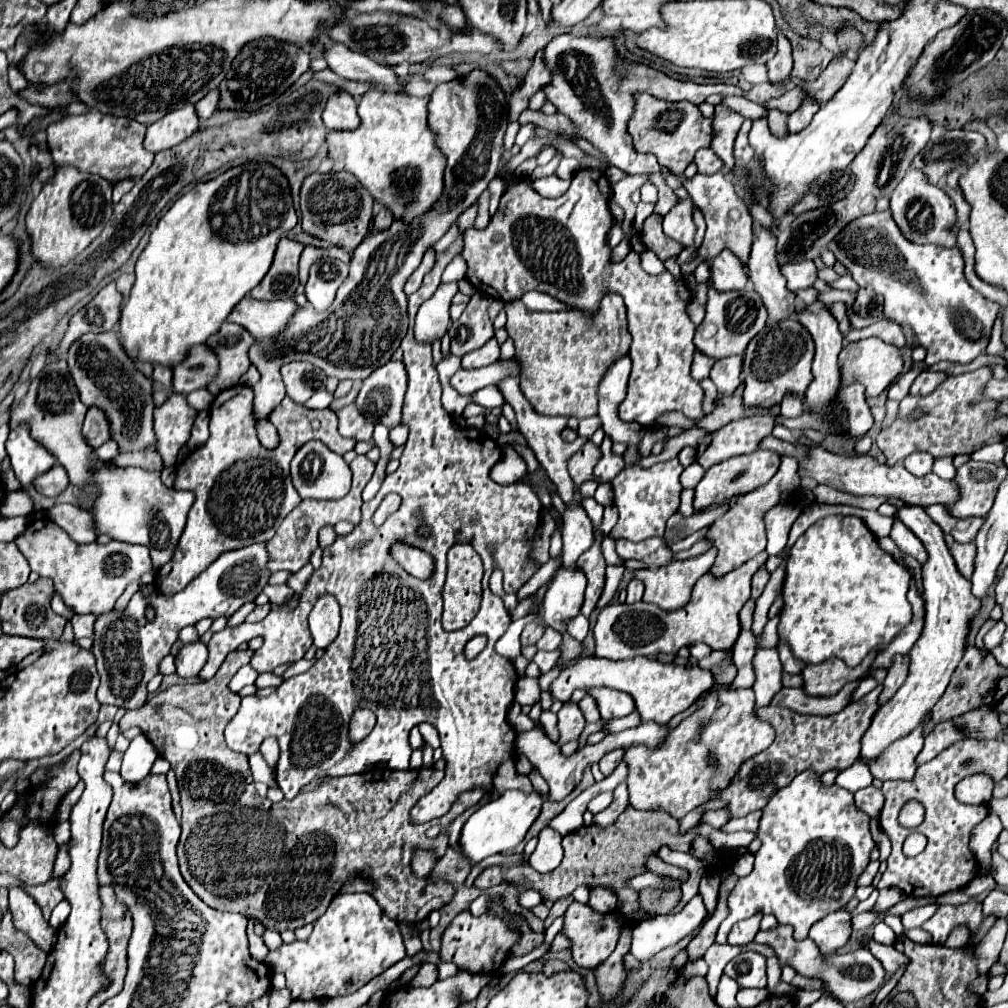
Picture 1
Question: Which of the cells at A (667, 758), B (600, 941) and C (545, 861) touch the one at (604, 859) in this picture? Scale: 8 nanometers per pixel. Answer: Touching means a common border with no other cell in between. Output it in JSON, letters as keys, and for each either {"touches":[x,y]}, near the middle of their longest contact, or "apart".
{"A":{"touches":[654,810]},"B":{"touches":[623,916]},"C":{"touches":[555,867]}}

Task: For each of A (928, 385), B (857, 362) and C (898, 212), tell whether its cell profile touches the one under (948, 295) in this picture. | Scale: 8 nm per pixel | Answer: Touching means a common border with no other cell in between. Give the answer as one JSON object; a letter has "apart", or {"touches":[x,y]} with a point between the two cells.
{"A":{"touches":[915,379]},"B":{"touches":[895,379]},"C":{"touches":[913,241]}}

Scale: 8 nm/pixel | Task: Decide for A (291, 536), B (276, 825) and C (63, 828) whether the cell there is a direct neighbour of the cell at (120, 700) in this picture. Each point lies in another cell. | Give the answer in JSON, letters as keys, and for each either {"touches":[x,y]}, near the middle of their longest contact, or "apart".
{"A":{"touches":[268,558]},"B":{"touches":[140,706]},"C":"apart"}

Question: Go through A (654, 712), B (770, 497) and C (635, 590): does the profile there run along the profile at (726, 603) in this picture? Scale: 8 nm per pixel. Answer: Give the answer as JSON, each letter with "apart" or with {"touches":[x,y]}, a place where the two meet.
{"A":{"touches":[624,658]},"B":{"touches":[736,568]},"C":{"touches":[634,602]}}

